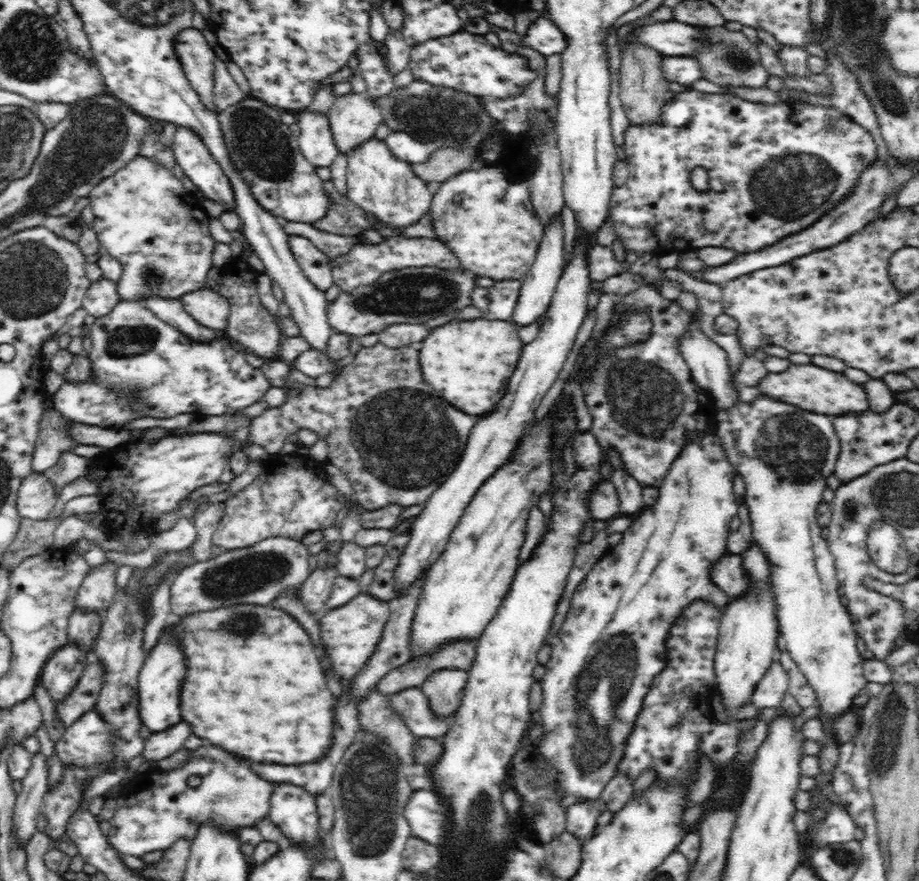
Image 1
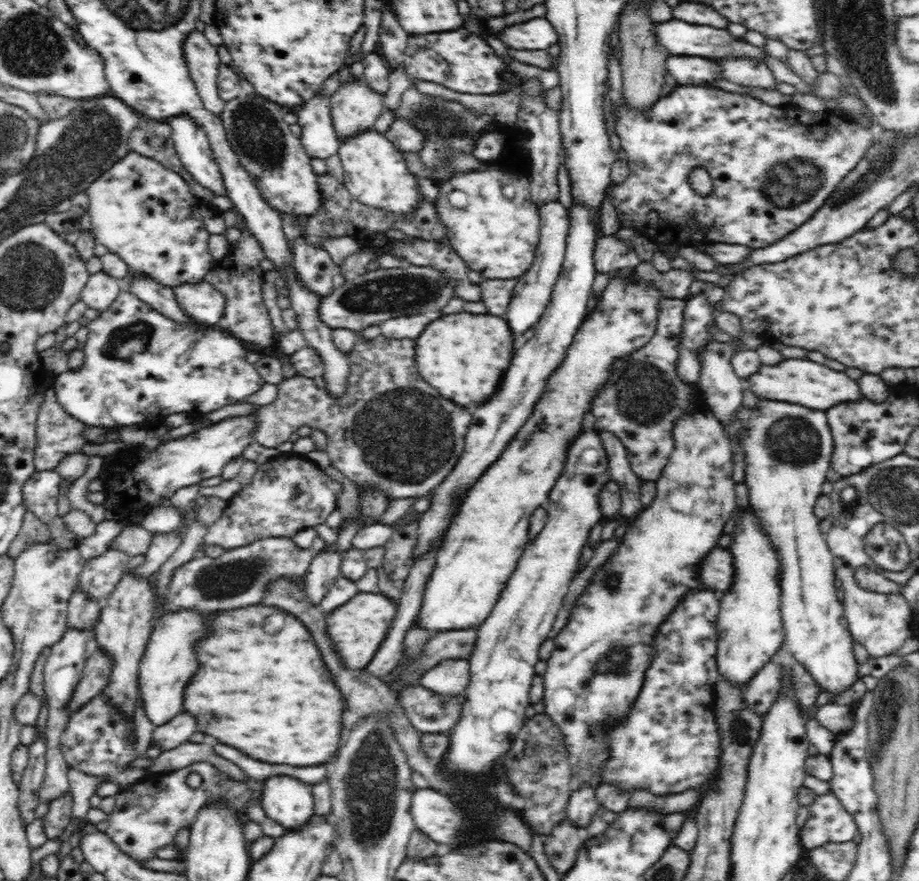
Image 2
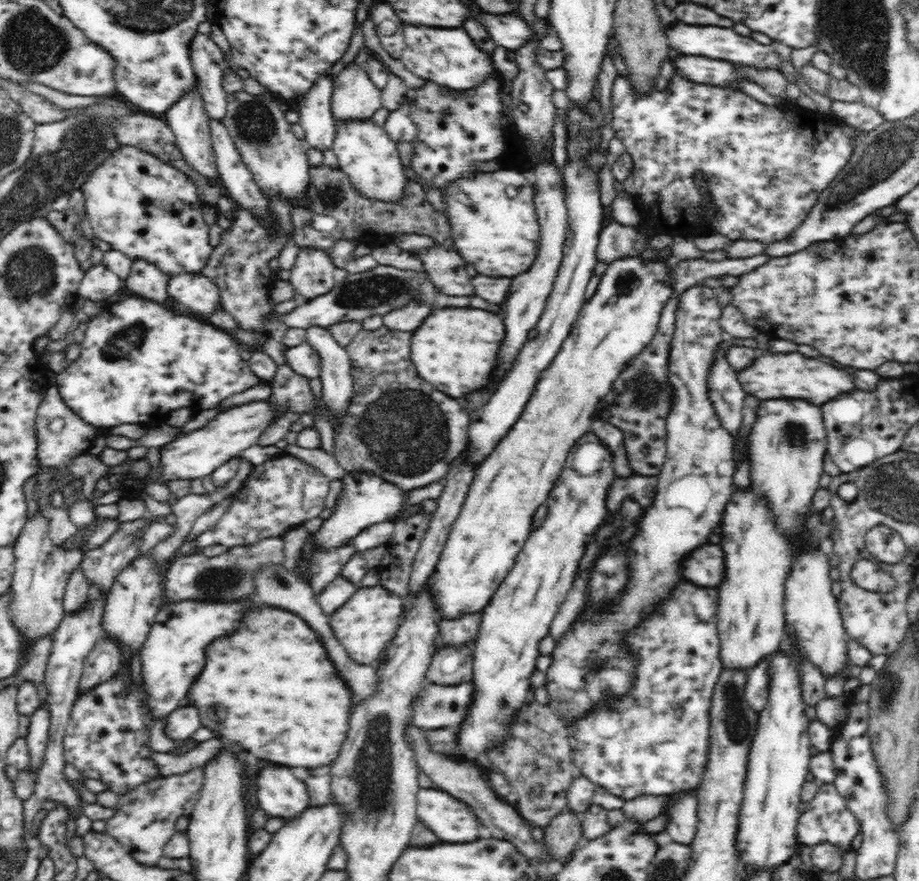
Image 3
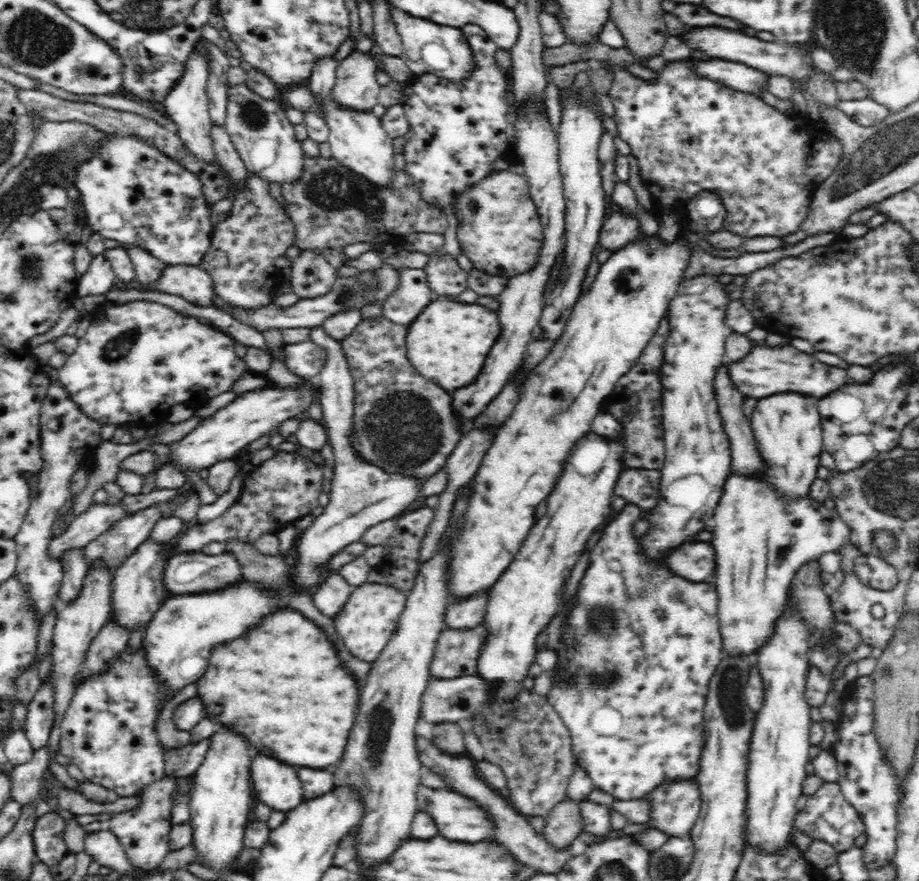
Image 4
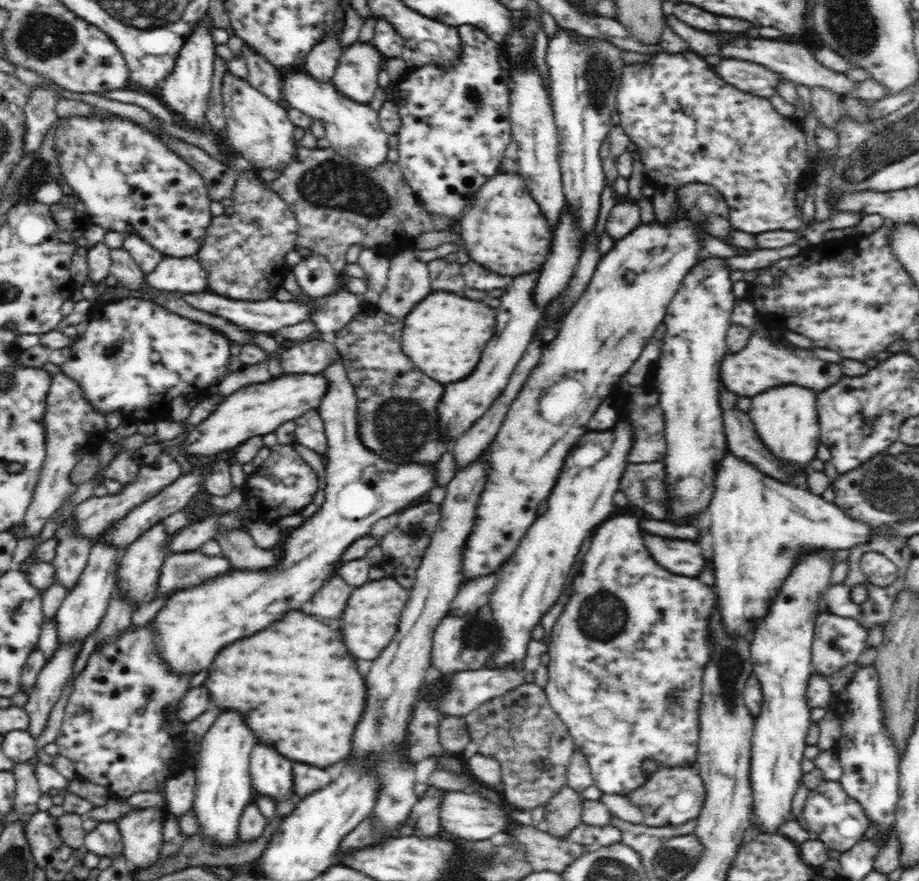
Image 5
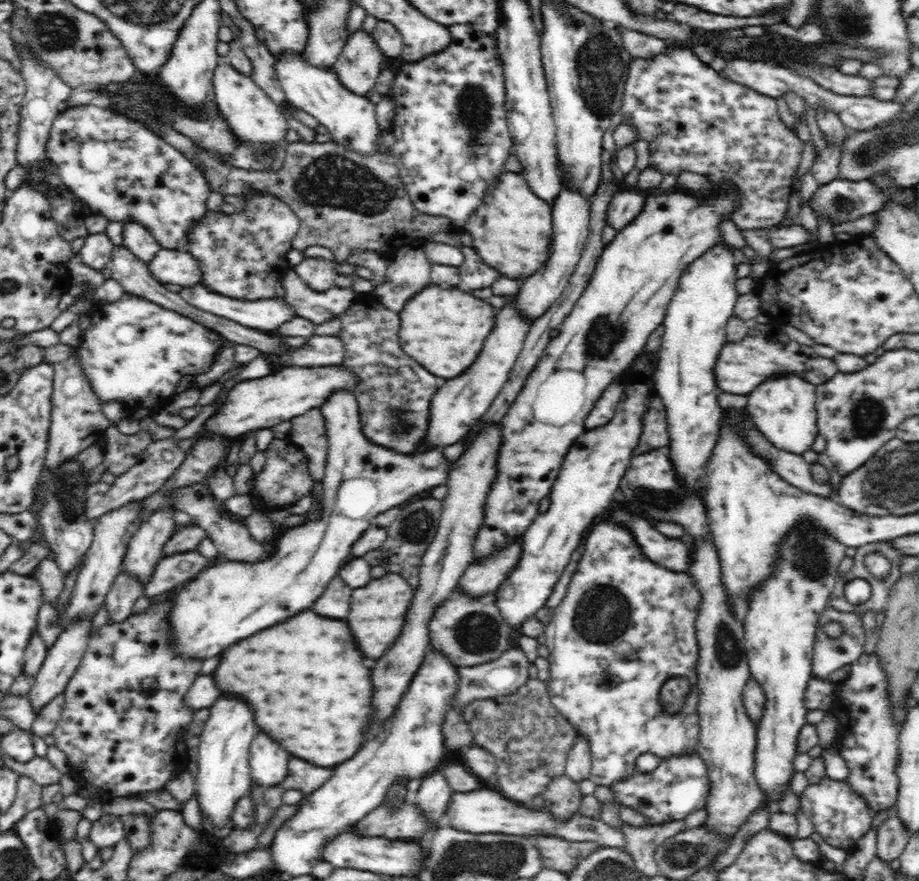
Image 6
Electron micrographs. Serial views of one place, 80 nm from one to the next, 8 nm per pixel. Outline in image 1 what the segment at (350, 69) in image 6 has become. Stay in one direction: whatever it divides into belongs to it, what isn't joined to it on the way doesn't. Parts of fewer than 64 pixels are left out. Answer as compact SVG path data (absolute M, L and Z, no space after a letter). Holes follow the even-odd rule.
M351 91L336 98L328 116L335 145L339 152L346 155L375 137L384 113L370 96Z

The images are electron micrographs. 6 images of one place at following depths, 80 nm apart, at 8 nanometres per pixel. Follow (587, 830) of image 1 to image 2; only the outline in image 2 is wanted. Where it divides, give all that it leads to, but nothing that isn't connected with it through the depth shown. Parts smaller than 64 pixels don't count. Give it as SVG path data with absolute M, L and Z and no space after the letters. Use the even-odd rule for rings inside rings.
M580 784L580 787L569 795L566 807L566 819L578 828L586 828L599 810L595 789L589 784Z

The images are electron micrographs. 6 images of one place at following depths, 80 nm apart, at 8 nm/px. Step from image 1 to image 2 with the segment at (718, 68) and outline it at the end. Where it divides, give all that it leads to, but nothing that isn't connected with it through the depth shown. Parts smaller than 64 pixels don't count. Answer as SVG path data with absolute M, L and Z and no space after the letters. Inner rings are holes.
M722 58L720 79L742 85L766 90L777 90L778 81L764 63L754 63L746 58Z

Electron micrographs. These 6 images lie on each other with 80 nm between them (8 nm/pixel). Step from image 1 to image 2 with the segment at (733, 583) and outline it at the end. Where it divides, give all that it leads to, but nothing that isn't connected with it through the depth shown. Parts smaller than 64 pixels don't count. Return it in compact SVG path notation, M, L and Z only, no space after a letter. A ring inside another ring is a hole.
M720 548L706 555L699 571L704 588L712 589L719 595L728 592L735 578L733 561L734 555Z

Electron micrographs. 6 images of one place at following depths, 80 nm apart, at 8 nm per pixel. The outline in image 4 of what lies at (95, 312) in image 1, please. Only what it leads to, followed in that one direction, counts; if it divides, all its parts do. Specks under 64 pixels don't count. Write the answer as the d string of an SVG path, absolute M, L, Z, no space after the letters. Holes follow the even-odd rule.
M98 254L93 257L86 272L79 277L77 294L80 297L88 296L88 294L105 295L114 288L117 281L108 259L103 254Z

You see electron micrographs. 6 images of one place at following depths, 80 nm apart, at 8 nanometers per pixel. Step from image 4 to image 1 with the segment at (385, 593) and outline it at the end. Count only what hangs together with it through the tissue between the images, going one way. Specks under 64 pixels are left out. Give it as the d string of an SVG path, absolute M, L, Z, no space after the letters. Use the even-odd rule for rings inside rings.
M361 593L344 606L321 613L320 638L322 638L322 646L326 648L328 664L334 666L332 668L334 678L350 680L365 668L366 662L374 654L380 642L390 613L392 609L388 602L380 601L366 593Z

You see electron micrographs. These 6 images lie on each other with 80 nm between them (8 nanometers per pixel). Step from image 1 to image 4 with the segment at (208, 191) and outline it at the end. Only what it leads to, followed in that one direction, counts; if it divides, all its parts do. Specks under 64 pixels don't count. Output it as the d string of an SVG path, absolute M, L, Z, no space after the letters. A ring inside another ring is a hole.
M197 43L192 48L189 60L186 64L186 71L182 79L171 89L169 96L163 103L164 114L174 122L174 131L180 141L186 147L187 152L206 164L215 163L215 152L212 142L213 123L209 116L208 105L208 58L203 48Z

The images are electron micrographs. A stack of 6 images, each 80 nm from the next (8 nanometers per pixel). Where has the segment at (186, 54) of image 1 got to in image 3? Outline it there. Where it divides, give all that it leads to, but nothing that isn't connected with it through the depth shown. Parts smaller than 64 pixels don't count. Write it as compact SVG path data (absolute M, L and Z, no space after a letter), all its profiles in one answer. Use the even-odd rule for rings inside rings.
M197 32L190 43L190 58L205 112L210 119L222 122L228 104L228 93L222 87L228 64L222 49L209 36Z

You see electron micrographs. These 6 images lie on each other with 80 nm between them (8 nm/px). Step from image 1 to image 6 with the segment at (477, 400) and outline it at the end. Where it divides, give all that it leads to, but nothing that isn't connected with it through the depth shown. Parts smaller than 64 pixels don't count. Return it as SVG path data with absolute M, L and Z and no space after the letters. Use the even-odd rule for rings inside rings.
M430 284L420 294L414 294L406 302L406 306L402 308L402 312L399 312L399 341L402 350L408 356L412 356L414 360L418 361L418 364L422 364L434 376L441 376L444 379L460 376L478 358L478 352L482 350L486 336L492 333L495 325L496 310L497 308L488 304L485 300L478 297L474 298L470 294L464 294L458 288L440 288L439 284L436 284L436 286Z

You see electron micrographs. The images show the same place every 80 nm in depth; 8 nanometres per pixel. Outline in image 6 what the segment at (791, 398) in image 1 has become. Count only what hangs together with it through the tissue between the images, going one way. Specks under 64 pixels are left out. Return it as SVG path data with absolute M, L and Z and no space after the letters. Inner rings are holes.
M770 323L770 327L762 334L746 336L738 342L726 342L714 364L716 386L719 391L743 395L750 394L758 384L780 374L802 376L804 380L812 384L824 384L836 372L838 372L838 366L834 364L834 360L818 358L818 354L812 348L800 346L794 340L788 340L784 332L780 331L780 323Z

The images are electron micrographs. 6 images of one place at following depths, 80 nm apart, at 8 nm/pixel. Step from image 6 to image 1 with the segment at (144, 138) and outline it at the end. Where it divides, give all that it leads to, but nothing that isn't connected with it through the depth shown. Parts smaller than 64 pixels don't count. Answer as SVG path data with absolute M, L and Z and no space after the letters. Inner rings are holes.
M140 154L136 156L134 160L130 160L124 168L120 168L116 174L108 176L106 180L102 180L100 184L96 185L93 192L88 196L94 213L92 228L96 231L99 245L103 249L103 252L113 256L122 265L123 271L120 278L117 280L119 300L143 301L146 296L180 299L184 294L188 294L188 292L194 292L194 290L200 290L200 288L207 286L206 278L208 278L208 272L210 272L210 269L213 267L212 252L214 252L214 244L216 244L214 237L212 237L212 233L210 233L210 223L207 222L209 215L203 209L202 200L191 191L188 191L184 187L183 182L178 180L177 176L174 176L173 173L157 161L146 158Z

